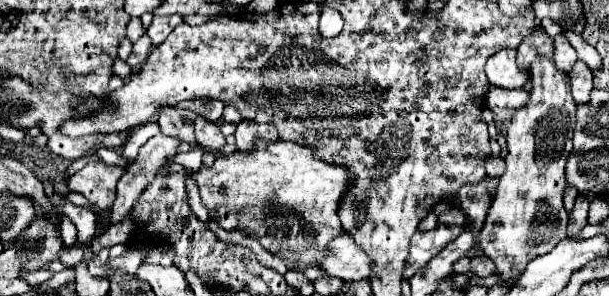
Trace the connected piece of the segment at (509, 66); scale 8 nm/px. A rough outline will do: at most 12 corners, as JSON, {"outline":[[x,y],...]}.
{"outline":[[514,49],[494,53],[486,75],[494,87],[522,89],[528,73]]}

